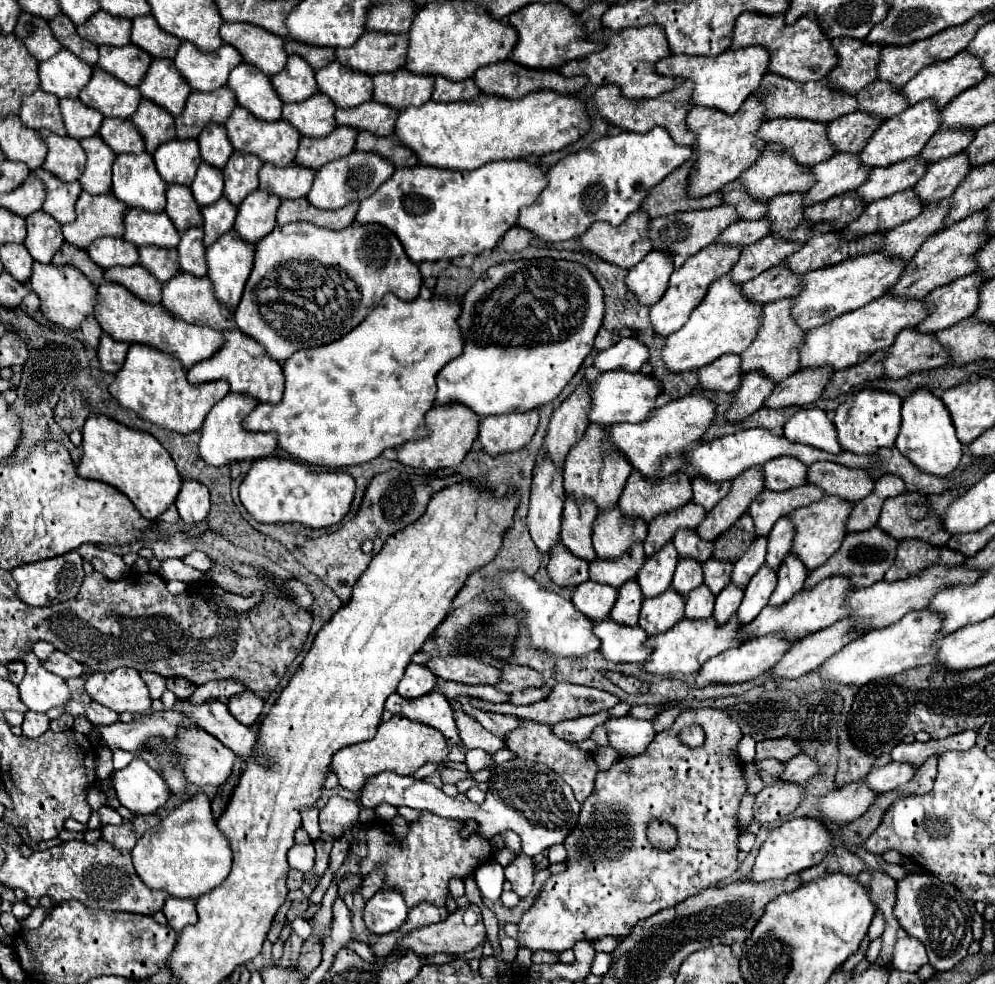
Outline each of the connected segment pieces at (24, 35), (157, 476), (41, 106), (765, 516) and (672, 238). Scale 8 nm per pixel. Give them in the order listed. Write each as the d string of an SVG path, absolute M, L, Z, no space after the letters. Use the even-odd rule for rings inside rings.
M21 13L15 25L15 35L25 43L25 47L37 61L45 61L63 47L49 29L49 21L39 19L37 15Z
M91 415L83 427L83 457L77 467L79 477L97 479L123 491L141 515L155 521L171 503L175 503L181 489L181 475L167 453L167 449L149 433L131 429L127 425L107 419L107 415Z
M37 89L33 95L27 95L23 99L19 117L23 125L31 129L49 129L53 133L67 135L63 127L63 117L59 111L59 99L41 89Z
M811 483L781 491L781 493L765 489L763 493L759 493L759 497L749 507L749 515L755 521L755 533L759 537L769 535L771 527L775 525L775 521L779 517L785 517L787 513L791 513L799 507L811 505L811 503L819 501L821 497L825 497L825 491Z
M719 205L713 209L699 209L699 211L681 211L675 215L667 215L663 219L653 219L649 227L649 235L651 235L655 249L667 251L673 257L675 269L679 269L691 255L715 243L719 233L723 233L723 229L727 229L737 219L739 215L735 215L735 207L727 207L727 205Z

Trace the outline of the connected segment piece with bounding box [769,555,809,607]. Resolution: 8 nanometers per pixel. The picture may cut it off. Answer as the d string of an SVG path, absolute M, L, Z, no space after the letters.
M787 555L787 559L779 565L777 571L777 589L773 591L769 605L783 605L787 603L787 599L791 599L791 595L795 595L797 591L803 589L803 583L807 579L807 569L803 567L803 563L799 563L799 559L795 559L795 555Z

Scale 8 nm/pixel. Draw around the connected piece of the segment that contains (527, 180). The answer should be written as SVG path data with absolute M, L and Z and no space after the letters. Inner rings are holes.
M525 159L495 161L473 171L435 169L415 165L397 169L371 197L361 201L359 223L387 225L403 243L413 263L455 259L467 253L479 255L495 249L499 239L515 227L519 209L535 203L545 187L545 173Z

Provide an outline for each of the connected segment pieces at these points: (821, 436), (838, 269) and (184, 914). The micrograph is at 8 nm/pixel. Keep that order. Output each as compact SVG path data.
M801 409L785 423L785 437L795 443L813 445L827 453L841 451L835 425L827 419L823 409Z
M879 251L859 255L857 259L847 259L847 263L825 267L823 271L809 271L803 275L803 289L797 297L793 297L793 317L803 329L819 327L847 311L855 311L867 305L873 299L879 299L887 293L887 287L899 281L903 267L907 263L895 263L895 259L883 259Z
M169 897L165 901L163 913L169 921L169 925L179 933L183 927L197 923L197 911L195 911L195 899L177 899Z

